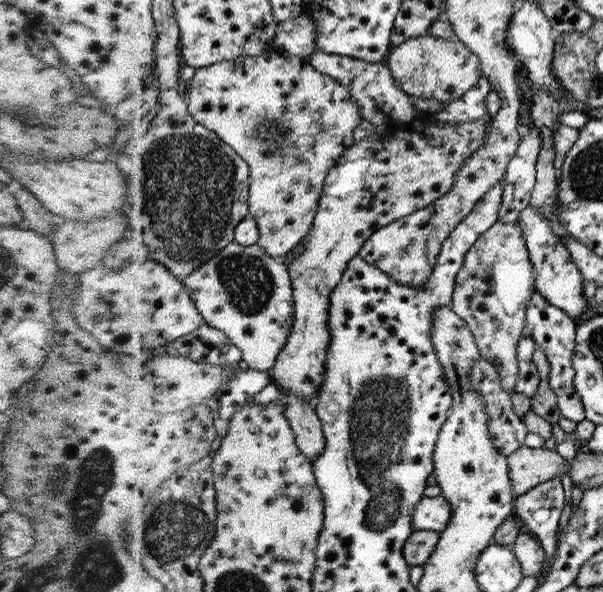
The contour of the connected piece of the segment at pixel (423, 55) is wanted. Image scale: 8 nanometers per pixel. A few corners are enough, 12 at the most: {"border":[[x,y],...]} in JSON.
{"border":[[428,34],[385,65],[409,96],[446,104],[482,77],[465,43]]}

